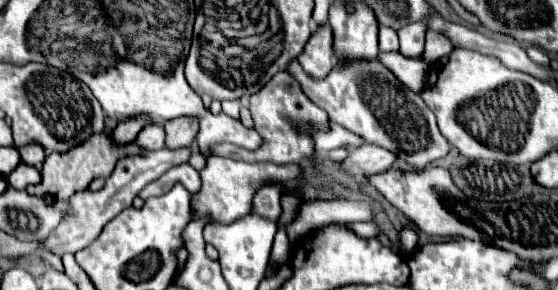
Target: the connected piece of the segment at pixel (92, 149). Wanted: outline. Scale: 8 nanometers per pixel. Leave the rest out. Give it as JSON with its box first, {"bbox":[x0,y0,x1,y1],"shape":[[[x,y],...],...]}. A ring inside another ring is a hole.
{"bbox":[27,132,141,200],"shape":[[[109,132],[105,134],[93,134],[87,142],[79,144],[77,148],[69,150],[67,154],[49,154],[43,162],[41,168],[41,184],[27,188],[27,192],[47,192],[47,198],[55,198],[55,200],[69,200],[75,192],[83,192],[87,190],[87,186],[97,178],[97,176],[109,176],[113,172],[115,162],[121,156],[127,154],[141,154],[139,146],[135,144],[127,144],[127,146],[117,146],[111,138]]]}

